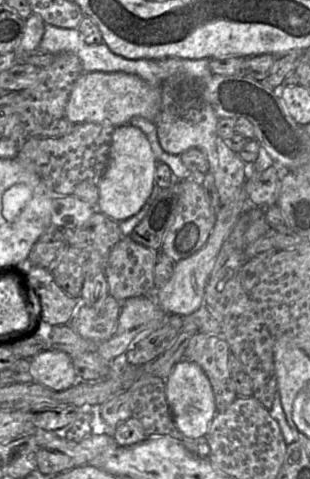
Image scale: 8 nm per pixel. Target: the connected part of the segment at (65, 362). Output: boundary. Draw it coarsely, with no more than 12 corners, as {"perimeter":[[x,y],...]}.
{"perimeter":[[69,354],[29,359],[34,383],[64,391],[79,380]]}

